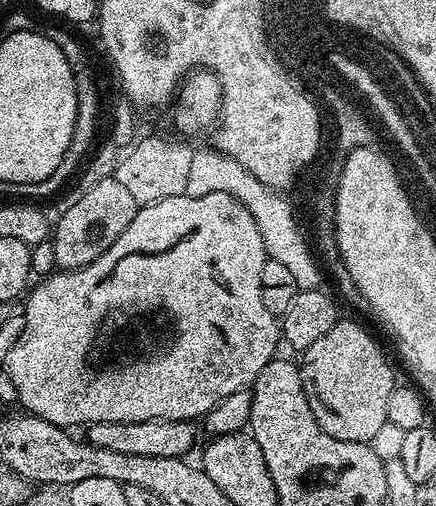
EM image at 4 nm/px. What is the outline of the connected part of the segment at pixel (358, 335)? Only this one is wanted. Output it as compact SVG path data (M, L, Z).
M338 321L325 336L316 340L316 344L301 351L300 369L302 383L307 396L310 397L312 416L316 416L320 428L324 428L328 436L336 436L336 440L370 444L382 429L387 429L388 396L392 396L396 385L394 370L390 367L385 352L378 347L377 340L360 323Z

